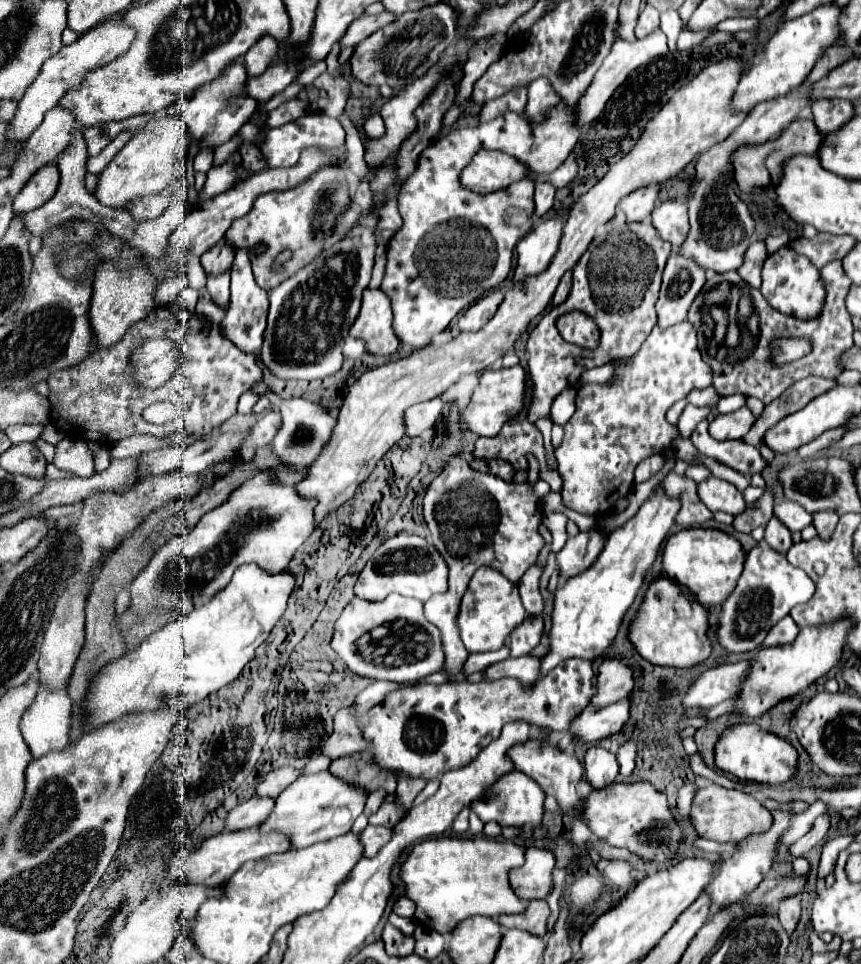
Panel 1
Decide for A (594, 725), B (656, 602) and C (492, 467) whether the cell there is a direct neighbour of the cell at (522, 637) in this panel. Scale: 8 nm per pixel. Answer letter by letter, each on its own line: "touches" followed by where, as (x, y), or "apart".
A: apart
B: apart
C: apart

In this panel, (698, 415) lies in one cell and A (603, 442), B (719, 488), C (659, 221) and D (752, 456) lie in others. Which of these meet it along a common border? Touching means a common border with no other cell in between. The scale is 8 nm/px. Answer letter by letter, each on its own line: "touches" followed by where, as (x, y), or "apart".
A: touches (680, 433)
B: apart
C: apart
D: touches (696, 425)

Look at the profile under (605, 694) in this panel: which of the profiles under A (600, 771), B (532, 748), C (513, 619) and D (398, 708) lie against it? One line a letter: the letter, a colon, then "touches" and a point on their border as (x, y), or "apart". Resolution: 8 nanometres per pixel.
A: apart
B: apart
C: apart
D: touches (593, 690)

